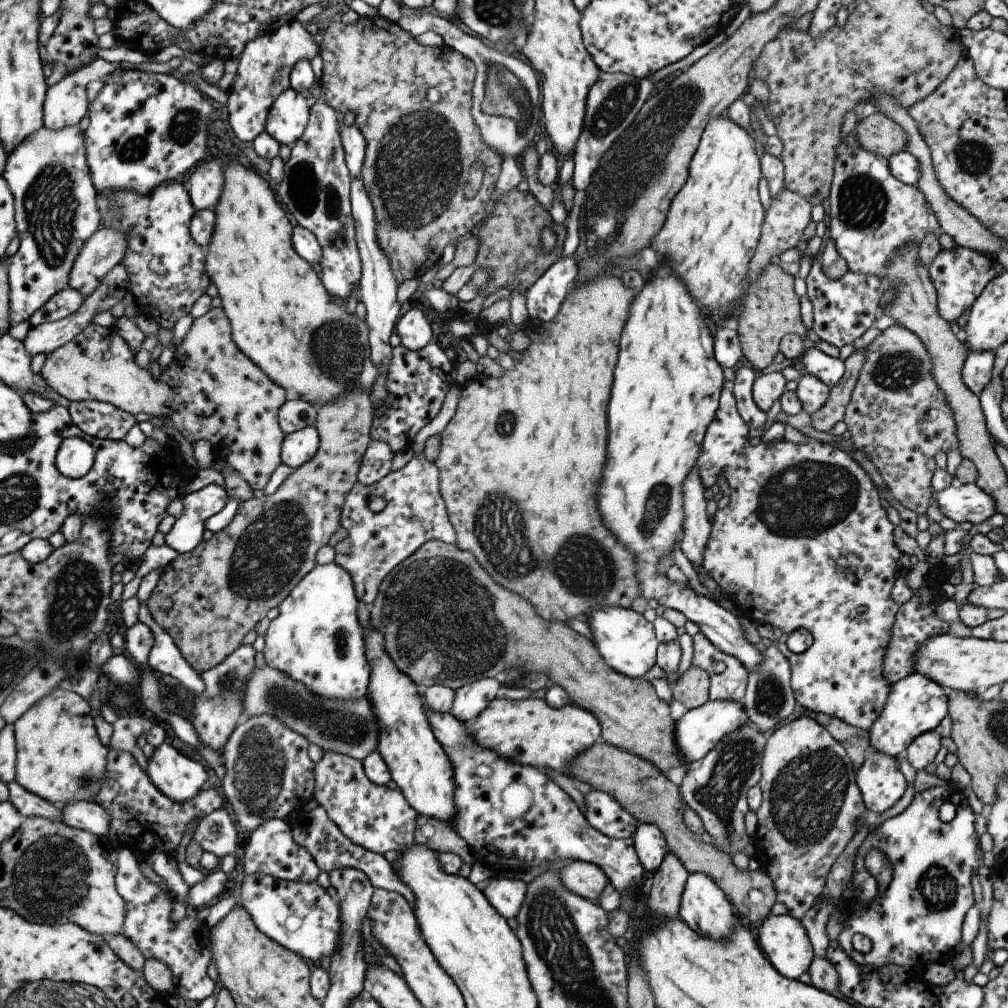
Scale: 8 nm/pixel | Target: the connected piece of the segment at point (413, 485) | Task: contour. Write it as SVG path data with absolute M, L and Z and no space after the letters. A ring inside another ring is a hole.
M423 452L414 455L404 468L390 472L372 486L356 482L341 507L339 526L342 540L334 546L335 562L350 574L356 597L366 606L376 600L384 578L420 546L433 539L450 544L457 540L440 493L440 472L435 462L428 461ZM372 495L386 500L382 512L370 511L368 502Z

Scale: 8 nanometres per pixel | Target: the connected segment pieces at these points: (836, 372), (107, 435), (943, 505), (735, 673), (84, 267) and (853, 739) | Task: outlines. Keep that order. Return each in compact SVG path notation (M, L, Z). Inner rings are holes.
M815 347L806 349L801 359L804 364L803 370L820 378L830 389L836 386L845 374L845 362Z
M102 401L71 402L67 410L77 428L102 440L122 441L137 423L132 414Z
M975 483L950 486L932 494L930 502L936 502L944 517L954 520L959 527L972 528L985 523L997 513L997 502Z
M702 632L692 636L694 654L692 666L707 672L709 677L709 699L744 699L749 671L734 656L721 652L713 646Z
M102 226L80 248L81 252L76 256L70 272L69 287L78 290L84 299L90 296L90 292L98 288L104 276L116 264L121 264L126 256L129 242L130 232L126 236L120 230Z
M818 714L816 720L820 722L820 726L830 732L837 742L844 746L844 750L857 772L864 762L866 749L870 746L869 732L826 714Z

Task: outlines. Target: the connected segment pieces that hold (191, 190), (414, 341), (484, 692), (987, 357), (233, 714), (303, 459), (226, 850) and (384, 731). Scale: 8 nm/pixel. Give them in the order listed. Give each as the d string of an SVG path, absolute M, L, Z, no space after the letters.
M212 160L202 162L188 178L188 195L196 211L215 208L224 190L224 170Z
M420 302L398 320L396 333L402 339L402 346L414 352L430 344L433 338L432 326L423 314Z
M482 678L466 684L455 691L450 713L461 722L470 722L476 718L488 704L500 696L503 691L498 678Z
M969 352L962 368L962 382L976 395L980 395L992 381L995 352Z
M242 644L228 658L220 662L218 666L200 673L204 678L204 692L198 698L192 698L192 726L196 730L198 726L198 738L202 746L210 746L212 750L222 751L224 744L228 742L230 734L234 732L238 718L244 712L244 684L250 680L254 672L256 650L250 644Z
M315 427L302 428L286 434L281 445L281 463L298 469L318 452L319 433Z
M224 808L215 809L204 816L195 828L195 842L203 851L214 854L220 861L228 854L235 854L239 832L230 814Z
M370 628L363 640L366 658L372 668L367 698L376 712L381 731L377 752L388 766L391 780L396 782L406 802L418 815L436 818L453 827L456 818L454 768L428 724L422 708L422 689L406 674L397 670L388 652L384 650L384 636L378 630Z

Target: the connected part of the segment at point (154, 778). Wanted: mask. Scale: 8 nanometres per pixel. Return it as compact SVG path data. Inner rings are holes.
M166 742L154 749L146 774L154 787L172 802L192 800L208 781L206 769L200 762L186 758Z

